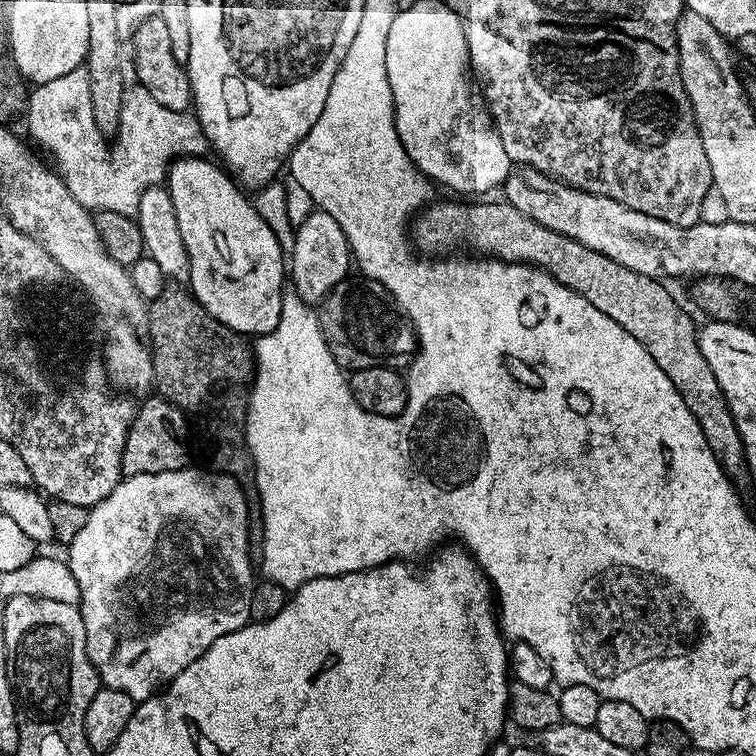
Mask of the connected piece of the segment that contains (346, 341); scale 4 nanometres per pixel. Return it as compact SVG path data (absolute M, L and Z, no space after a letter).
M349 278L338 282L338 286L331 288L318 305L320 329L334 362L349 373L370 366L407 369L418 351L411 323L396 307L386 286L376 280L359 279Z

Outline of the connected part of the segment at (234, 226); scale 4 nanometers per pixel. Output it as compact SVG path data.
M185 156L177 159L172 167L168 169L166 177L166 187L170 194L170 202L174 202L174 214L178 218L178 234L182 234L182 246L186 246L188 255L188 279L187 287L190 289L196 300L208 311L218 322L222 322L230 330L240 333L245 338L259 338L270 334L274 326L278 326L278 318L282 314L282 302L286 295L286 254L278 246L278 238L274 238L274 230L262 222L262 214L258 214L255 203L243 196L241 185L237 184L235 179L219 163L213 162L208 158L197 158L194 156Z

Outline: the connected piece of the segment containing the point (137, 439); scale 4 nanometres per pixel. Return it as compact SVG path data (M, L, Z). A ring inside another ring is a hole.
M159 394L149 395L148 398L144 405L141 403L137 407L136 417L133 418L130 430L126 434L126 446L122 450L124 476L179 472L190 464L190 425L184 413Z

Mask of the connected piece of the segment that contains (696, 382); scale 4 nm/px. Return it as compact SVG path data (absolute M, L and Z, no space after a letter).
M452 200L429 203L411 221L410 243L424 258L444 258L468 247L472 251L469 253L484 258L507 260L510 264L532 264L551 274L562 286L582 294L590 306L602 310L606 318L614 318L626 334L642 342L644 352L650 354L650 358L658 362L658 370L674 382L674 390L682 394L684 408L690 410L698 426L702 426L702 434L710 450L714 450L714 458L722 470L737 485L749 483L748 463L738 428L714 372L706 358L702 358L698 324L672 297L671 290L664 285L667 283L654 276L638 274L638 270L629 270L622 262L614 262L614 258L606 258L606 254L598 254L598 250L590 250L582 246L582 242L574 242L574 238L566 238L566 234L542 226L534 222L534 218L526 218L526 214L513 204L499 203L455 204Z

